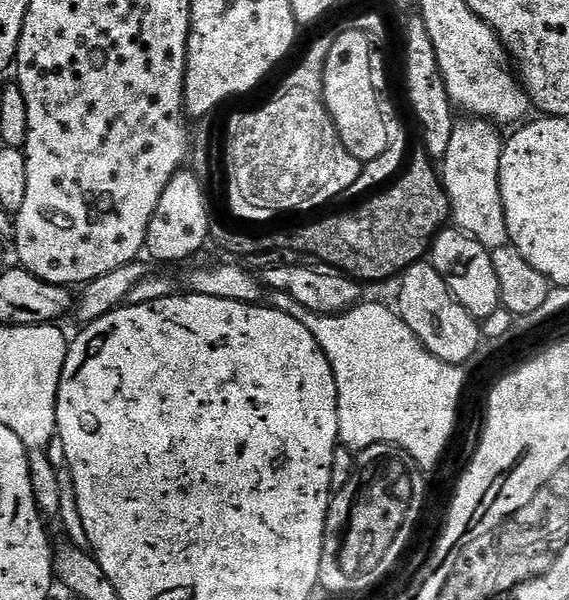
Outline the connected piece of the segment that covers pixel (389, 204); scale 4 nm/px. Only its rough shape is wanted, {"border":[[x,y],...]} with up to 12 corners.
{"border":[[423,152],[393,188],[316,220],[284,248],[360,282],[429,255],[450,213]]}

